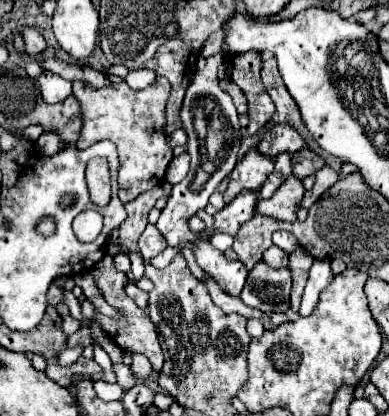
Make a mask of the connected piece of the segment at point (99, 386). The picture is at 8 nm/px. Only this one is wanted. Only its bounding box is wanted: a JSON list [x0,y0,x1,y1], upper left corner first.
[94,382,122,400]

